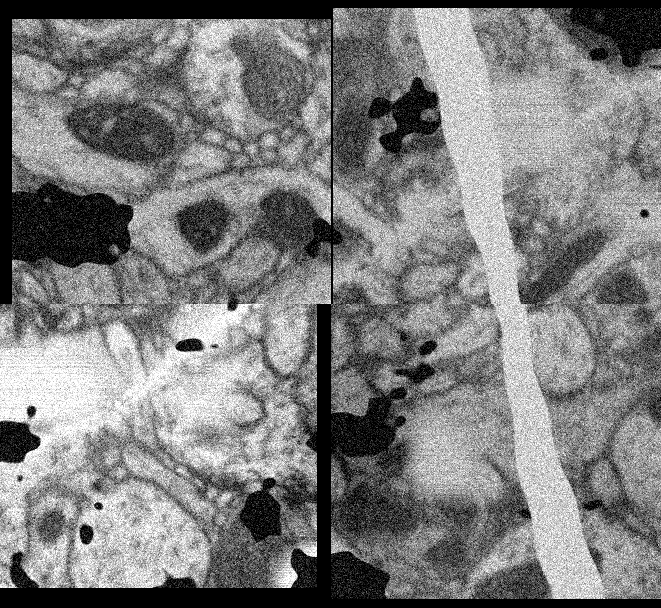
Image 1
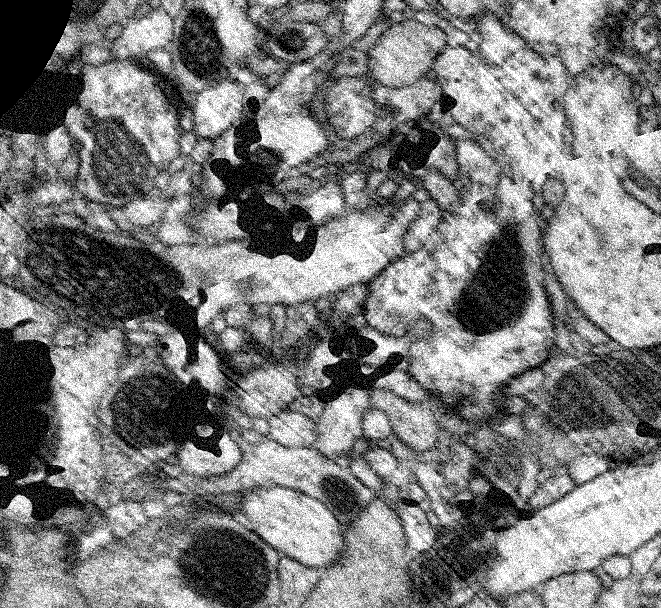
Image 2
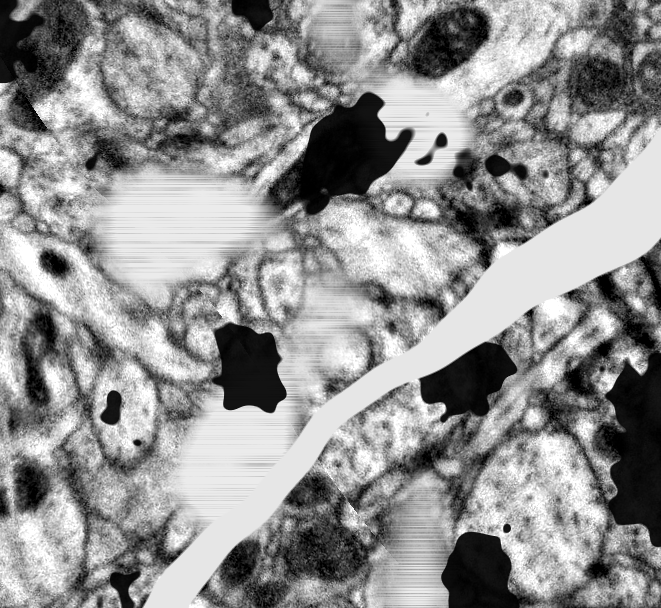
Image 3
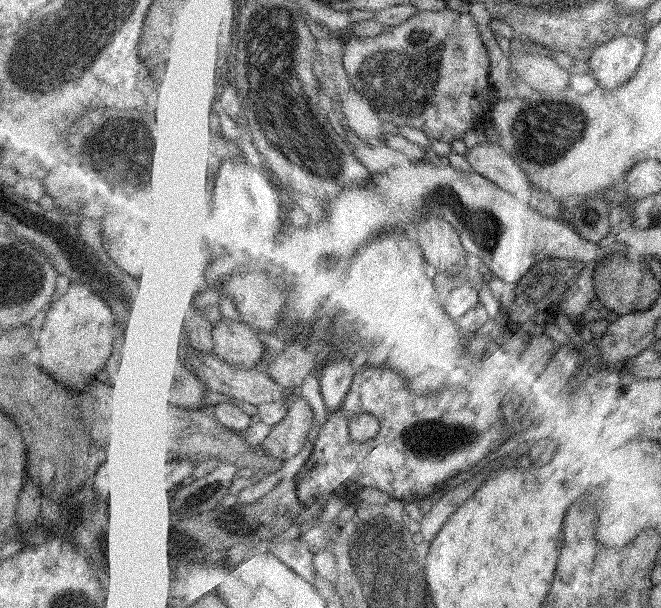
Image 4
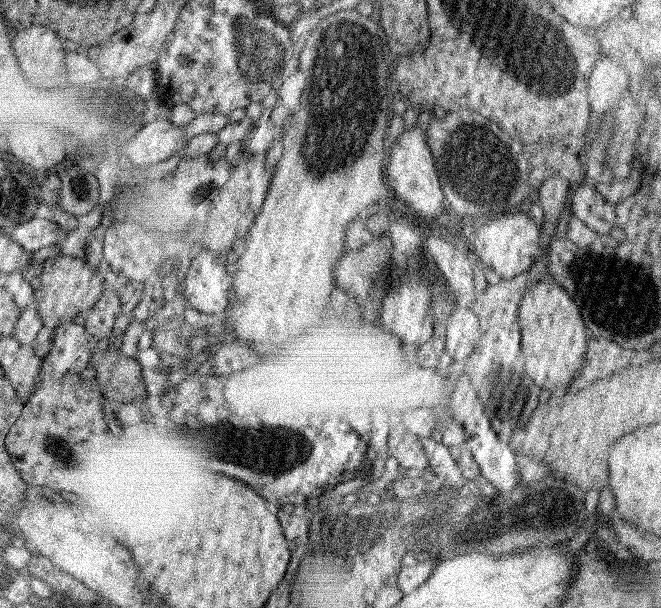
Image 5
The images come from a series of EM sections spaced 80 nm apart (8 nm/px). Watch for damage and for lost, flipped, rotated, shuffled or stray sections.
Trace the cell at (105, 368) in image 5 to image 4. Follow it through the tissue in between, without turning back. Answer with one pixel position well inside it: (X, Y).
(540, 353)

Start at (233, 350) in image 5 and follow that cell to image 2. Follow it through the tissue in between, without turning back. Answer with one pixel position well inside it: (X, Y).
(418, 232)

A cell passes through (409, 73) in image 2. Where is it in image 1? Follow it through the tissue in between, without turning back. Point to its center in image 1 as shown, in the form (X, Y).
(84, 290)

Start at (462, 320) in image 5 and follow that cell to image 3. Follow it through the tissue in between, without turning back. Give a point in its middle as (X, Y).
(208, 338)

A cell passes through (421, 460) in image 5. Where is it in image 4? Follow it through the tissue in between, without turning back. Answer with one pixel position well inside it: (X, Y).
(288, 438)

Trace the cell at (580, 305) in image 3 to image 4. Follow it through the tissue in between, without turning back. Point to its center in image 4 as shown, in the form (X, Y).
(452, 425)

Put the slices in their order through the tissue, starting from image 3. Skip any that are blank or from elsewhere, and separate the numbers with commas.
3, 1, 4, 2, 5

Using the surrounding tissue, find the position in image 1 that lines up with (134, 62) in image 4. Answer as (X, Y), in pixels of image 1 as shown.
(527, 44)

